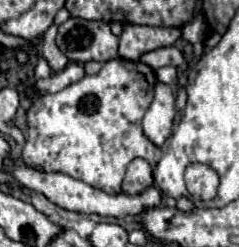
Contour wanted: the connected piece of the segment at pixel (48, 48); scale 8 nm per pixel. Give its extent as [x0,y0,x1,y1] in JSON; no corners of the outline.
[43,25,67,73]

